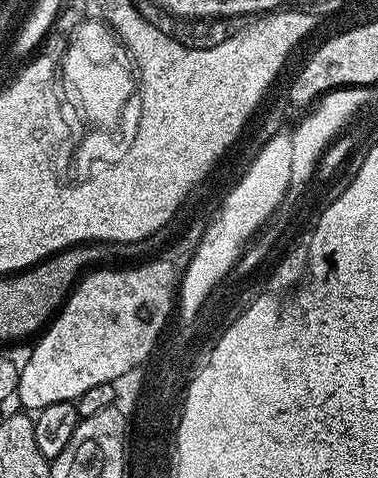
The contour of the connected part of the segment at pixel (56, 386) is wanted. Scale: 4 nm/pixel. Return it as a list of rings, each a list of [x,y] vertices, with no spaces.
[[[99,268],[91,273],[72,289],[53,321],[42,331],[40,342],[32,348],[27,363],[22,363],[17,402],[24,406],[20,406],[24,411],[38,412],[54,402],[74,402],[81,392],[96,384],[114,382],[130,369],[143,366],[155,354],[160,338],[168,329],[173,314],[171,291],[176,289],[176,285],[166,270]]]

